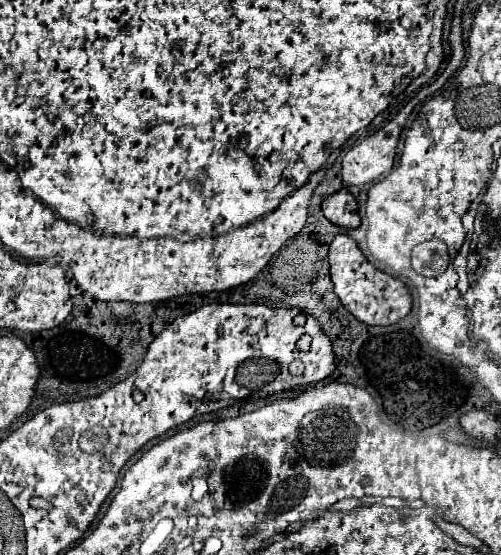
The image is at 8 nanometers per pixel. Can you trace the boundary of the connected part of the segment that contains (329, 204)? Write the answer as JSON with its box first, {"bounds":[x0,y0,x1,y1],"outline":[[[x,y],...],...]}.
{"bounds":[322,188,360,228],"outline":[[[346,188],[328,196],[322,202],[322,212],[336,226],[342,226],[342,228],[358,228],[360,226],[358,202]]]}

